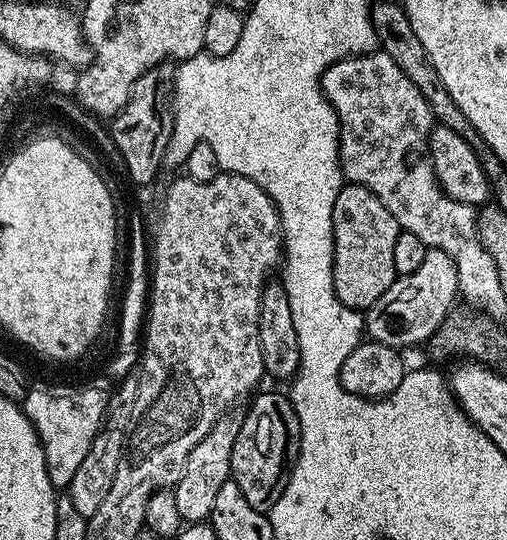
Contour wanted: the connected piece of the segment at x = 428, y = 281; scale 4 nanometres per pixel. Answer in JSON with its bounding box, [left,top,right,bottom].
[366,249,458,351]

